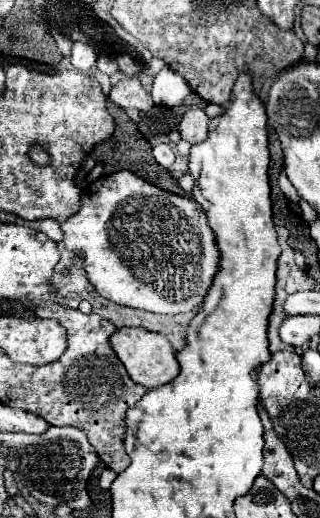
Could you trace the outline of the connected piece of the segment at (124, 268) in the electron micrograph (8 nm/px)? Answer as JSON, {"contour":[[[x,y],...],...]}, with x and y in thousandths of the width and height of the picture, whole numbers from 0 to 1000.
{"contour":[[[409,330],[297,346],[253,373],[253,403],[197,434],[203,477],[259,485],[259,515],[303,566],[472,604],[591,604],[628,589],[684,519],[666,442],[609,384],[522,373]]]}

